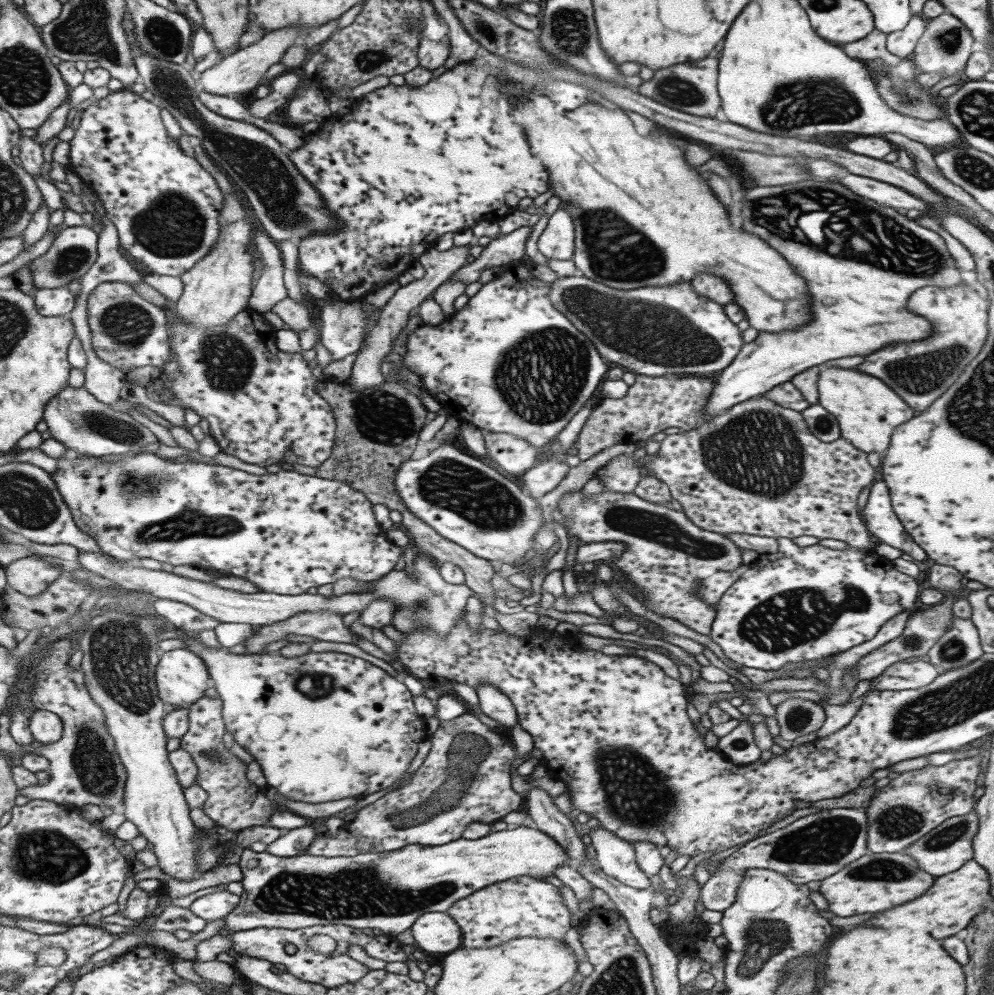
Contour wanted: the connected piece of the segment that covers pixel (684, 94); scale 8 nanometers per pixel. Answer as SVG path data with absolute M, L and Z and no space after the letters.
M704 58L653 71L647 82L642 82L635 88L637 94L659 102L663 106L673 107L679 112L686 112L693 116L714 118L720 106L720 98L716 90L718 62L715 58Z

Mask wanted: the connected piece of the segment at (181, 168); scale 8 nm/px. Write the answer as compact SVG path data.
M129 90L110 92L102 100L93 99L93 103L82 110L81 117L79 117L79 125L75 128L71 140L68 141L68 164L80 180L99 197L105 211L105 216L112 222L111 224L115 228L119 246L128 252L134 260L140 262L140 264L144 264L149 272L154 272L161 276L179 277L180 274L189 270L216 245L217 233L219 233L217 216L219 216L219 210L223 206L223 193L215 184L213 177L194 158L186 156L179 149L176 139L167 135L163 123L161 123L161 119L159 118L159 110L160 107L156 104L143 100L141 96L131 93Z

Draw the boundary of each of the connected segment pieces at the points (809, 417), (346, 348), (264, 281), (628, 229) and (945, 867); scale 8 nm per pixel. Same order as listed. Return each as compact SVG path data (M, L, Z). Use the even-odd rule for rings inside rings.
M820 404L809 405L800 413L809 433L820 442L833 442L833 440L840 438L840 431L835 417L829 414Z
M331 300L319 310L319 337L321 344L331 353L333 360L339 360L347 354L355 352L363 342L362 332L365 324L365 313L361 309L361 300Z
M253 229L252 246L259 252L262 270L249 295L247 309L264 313L287 296L282 279L282 258L275 241L261 230Z
M533 91L529 93L519 93L515 95L514 112L512 115L519 126L523 127L526 134L528 145L533 156L536 156L548 172L548 181L553 184L553 195L560 197L560 204L564 206L571 215L571 224L573 224L574 231L574 249L572 252L572 261L574 267L583 274L582 276L591 279L593 282L604 284L609 288L616 288L617 290L631 290L641 287L660 287L665 285L672 285L679 281L690 281L695 275L699 273L713 273L722 279L725 279L734 294L734 302L742 308L747 322L751 328L755 330L776 333L783 329L792 329L802 326L803 323L810 321L812 314L810 314L810 296L806 293L806 286L804 280L792 269L793 266L787 264L777 252L773 252L767 244L763 244L759 238L741 232L739 228L735 230L729 224L727 212L723 210L723 206L719 206L719 202L715 200L715 196L711 194L711 190L707 188L705 180L691 168L687 168L685 160L683 160L684 151L679 149L674 143L669 143L667 138L676 137L677 135L665 130L658 130L658 132L650 132L647 136L641 136L635 129L632 120L624 113L623 109L610 108L603 106L602 103L595 104L594 102L586 102L579 106L579 110L561 110L559 106L552 104L547 97L535 95Z
M971 811L944 820L902 851L917 861L918 867L928 875L938 877L957 870L973 856L972 840L978 829L977 815Z

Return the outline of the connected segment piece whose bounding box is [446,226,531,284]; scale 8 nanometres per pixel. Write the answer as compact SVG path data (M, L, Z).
M521 226L513 232L491 239L477 258L458 268L446 281L463 281L467 284L475 282L485 269L519 260L524 254L525 240L529 232L531 232L531 226Z

